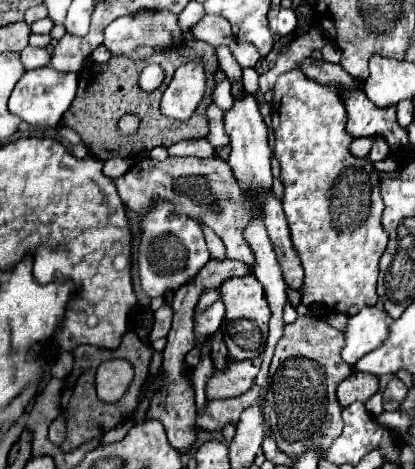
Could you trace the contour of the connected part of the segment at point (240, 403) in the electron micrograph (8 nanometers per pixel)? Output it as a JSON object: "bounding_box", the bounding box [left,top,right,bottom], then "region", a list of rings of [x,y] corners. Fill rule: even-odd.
{"bounding_box":[196,387,260,431],"region":[[[252,387],[248,393],[226,399],[226,401],[208,401],[208,407],[204,415],[198,415],[196,423],[202,429],[208,431],[222,431],[226,425],[234,425],[240,421],[240,415],[244,409],[248,409],[252,403],[260,399],[260,387]]]}

